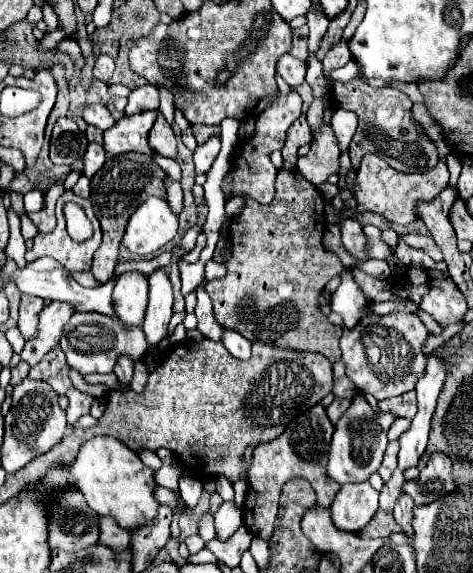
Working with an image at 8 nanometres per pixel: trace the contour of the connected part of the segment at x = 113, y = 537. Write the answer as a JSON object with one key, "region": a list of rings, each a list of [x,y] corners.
{"region":[[[101,516],[99,518],[99,542],[113,548],[113,550],[123,550],[127,548],[131,540],[131,534],[123,530],[111,516]]]}

